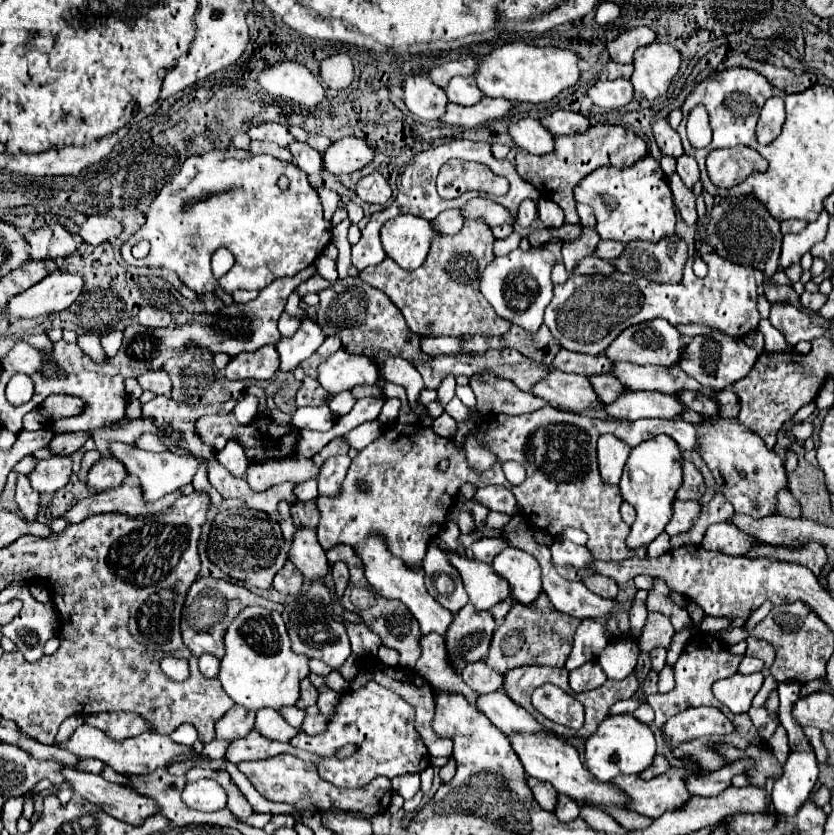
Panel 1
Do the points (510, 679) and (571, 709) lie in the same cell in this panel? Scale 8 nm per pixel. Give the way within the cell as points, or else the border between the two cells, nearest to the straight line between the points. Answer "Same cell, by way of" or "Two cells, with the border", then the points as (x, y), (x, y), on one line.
Two cells, with the border (533, 708), (533, 692), (537, 688), (540, 688), (542, 685), (550, 683), (552, 685), (557, 685), (558, 689), (564, 690), (566, 693), (572, 693)

